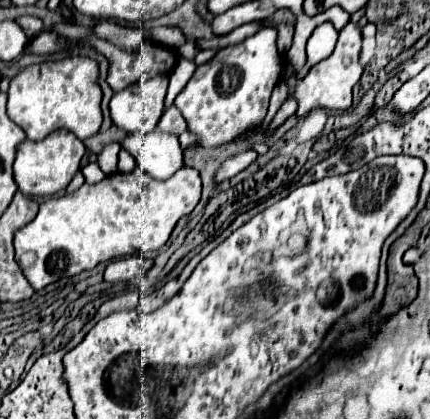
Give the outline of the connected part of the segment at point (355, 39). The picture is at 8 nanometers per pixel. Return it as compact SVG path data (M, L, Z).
M349 21L341 31L339 31L339 39L337 45L333 49L333 53L319 61L317 65L313 65L309 69L309 73L305 75L305 79L297 79L297 75L293 73L285 83L289 87L289 95L299 103L297 115L305 117L307 113L311 113L313 109L329 109L329 111L345 111L353 105L353 87L355 83L361 79L363 75L363 65L361 65L361 43L363 43L363 35L361 29L357 27L357 23Z

